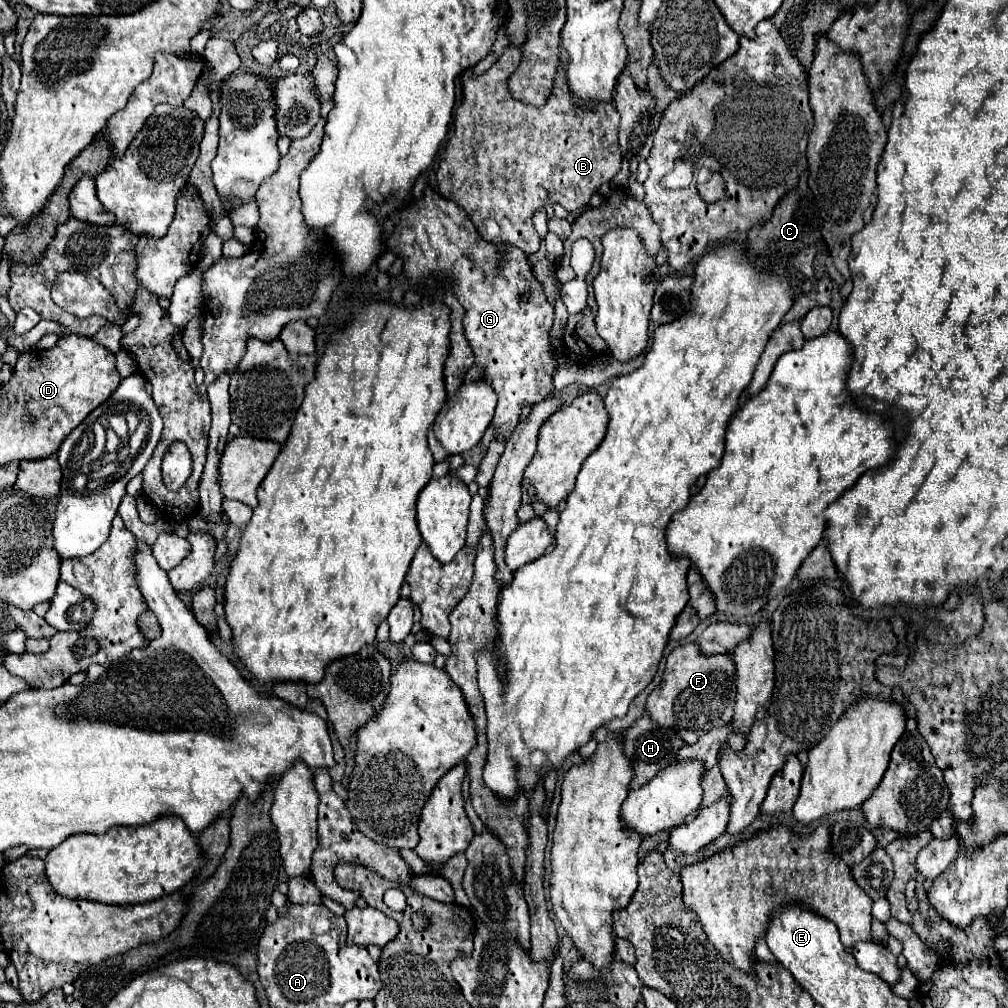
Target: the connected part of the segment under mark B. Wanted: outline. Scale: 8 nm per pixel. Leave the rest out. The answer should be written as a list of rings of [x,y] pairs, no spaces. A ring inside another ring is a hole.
[[[508,46],[498,62],[484,72],[482,76],[472,76],[468,70],[464,74],[464,102],[456,112],[454,132],[446,144],[444,154],[438,162],[438,190],[446,200],[454,200],[460,204],[468,218],[478,228],[480,236],[494,244],[512,244],[524,250],[526,254],[534,254],[540,246],[540,236],[532,226],[532,214],[540,210],[544,204],[562,204],[566,210],[580,210],[588,204],[592,194],[602,186],[608,184],[622,166],[620,144],[618,144],[618,122],[620,114],[616,112],[612,102],[606,104],[590,104],[576,108],[572,96],[568,94],[568,86],[564,80],[564,62],[566,52],[560,50],[560,68],[556,74],[556,82],[546,106],[532,108],[518,100],[512,100],[508,92],[508,74],[516,70],[520,64],[522,52],[514,46]],[[494,222],[496,228],[488,228]]]

